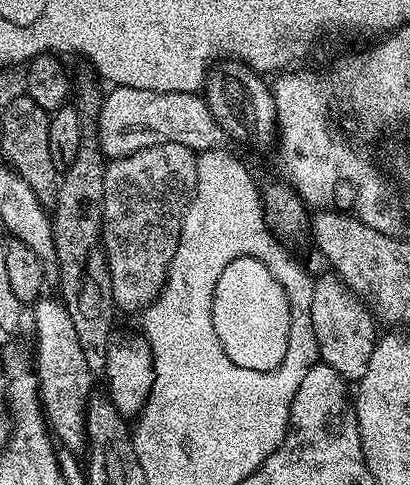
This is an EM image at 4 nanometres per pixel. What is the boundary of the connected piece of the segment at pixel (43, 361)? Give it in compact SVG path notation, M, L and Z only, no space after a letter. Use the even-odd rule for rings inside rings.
M39 298L33 304L34 335L38 340L32 346L32 359L36 364L38 376L38 399L42 403L42 411L46 415L47 424L53 436L65 450L82 453L86 445L86 400L92 394L90 386L96 383L96 377L88 369L88 361L84 361L84 353L76 328L72 326L72 317L68 317L68 309L61 298Z

